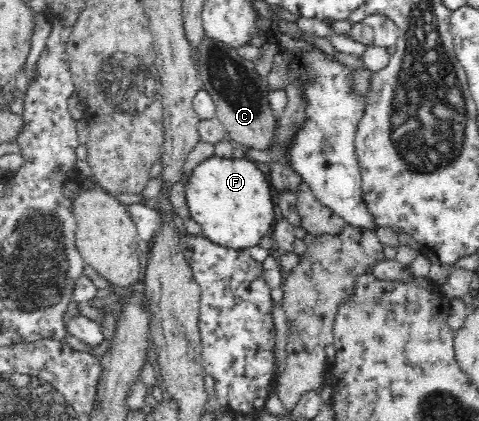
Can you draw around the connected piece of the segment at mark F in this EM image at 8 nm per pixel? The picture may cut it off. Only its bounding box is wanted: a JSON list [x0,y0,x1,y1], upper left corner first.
[186,156,276,249]

